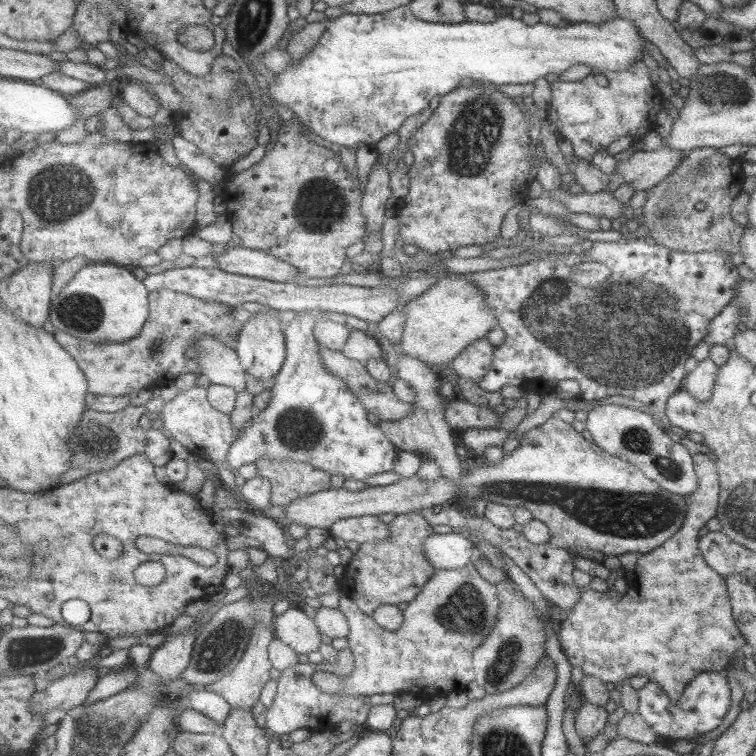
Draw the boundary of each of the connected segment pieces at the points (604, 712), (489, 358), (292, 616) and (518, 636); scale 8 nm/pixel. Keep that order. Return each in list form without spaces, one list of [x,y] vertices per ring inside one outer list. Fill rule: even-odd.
[[[585,702],[577,710],[575,714],[576,732],[586,745],[598,733],[604,731],[608,715],[611,713],[609,706],[594,706],[589,702]]]
[[[482,338],[454,360],[453,368],[461,378],[482,384],[493,371],[496,355],[497,347],[490,342],[490,338]]]
[[[292,605],[275,621],[275,632],[278,639],[284,640],[300,654],[310,656],[319,652],[326,635],[318,627],[317,621],[306,614],[303,608]]]
[[[510,579],[500,582],[497,587],[499,588],[501,600],[501,613],[498,625],[496,625],[496,629],[492,631],[488,640],[475,652],[476,681],[486,690],[487,694],[500,694],[516,687],[517,684],[520,684],[523,680],[528,679],[529,675],[533,674],[537,664],[548,654],[548,645],[546,645],[548,632],[545,629],[548,628],[550,616],[548,616],[546,621],[538,618],[534,605],[511,584]]]

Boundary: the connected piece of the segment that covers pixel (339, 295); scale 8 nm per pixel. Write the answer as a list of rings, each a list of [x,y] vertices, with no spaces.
[[[176,264],[173,269],[151,274],[145,280],[145,283],[150,291],[172,289],[233,307],[242,305],[244,302],[256,302],[260,306],[264,304],[278,311],[294,312],[296,314],[312,310],[332,310],[334,314],[361,317],[368,323],[378,324],[398,307],[401,307],[404,303],[410,304],[414,299],[429,291],[434,283],[450,275],[453,274],[447,272],[437,277],[412,278],[406,284],[402,283],[395,289],[385,287],[383,284],[368,288],[347,283],[311,287],[300,286],[297,282],[274,282],[268,279],[234,274],[226,272],[220,267],[201,268],[197,265],[182,267]]]

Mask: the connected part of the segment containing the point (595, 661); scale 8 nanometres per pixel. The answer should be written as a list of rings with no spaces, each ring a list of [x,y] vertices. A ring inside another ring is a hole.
[[[706,453],[693,455],[694,470],[698,476],[698,489],[694,495],[683,498],[687,502],[687,513],[678,532],[664,544],[647,553],[637,553],[633,570],[627,570],[625,594],[613,590],[600,592],[590,587],[582,588],[578,602],[567,611],[566,620],[558,630],[560,646],[571,666],[580,666],[583,676],[595,676],[611,687],[622,684],[627,678],[644,674],[650,682],[657,682],[673,700],[682,696],[682,691],[704,671],[725,673],[736,653],[747,640],[737,628],[727,582],[704,560],[699,549],[700,528],[717,516],[720,484],[715,461]]]

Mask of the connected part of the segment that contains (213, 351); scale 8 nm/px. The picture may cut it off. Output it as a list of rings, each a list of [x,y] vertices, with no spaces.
[[[204,337],[189,351],[189,357],[201,365],[202,374],[206,375],[213,385],[225,385],[233,387],[238,392],[249,389],[249,373],[241,362],[236,348],[226,345],[217,337]]]

